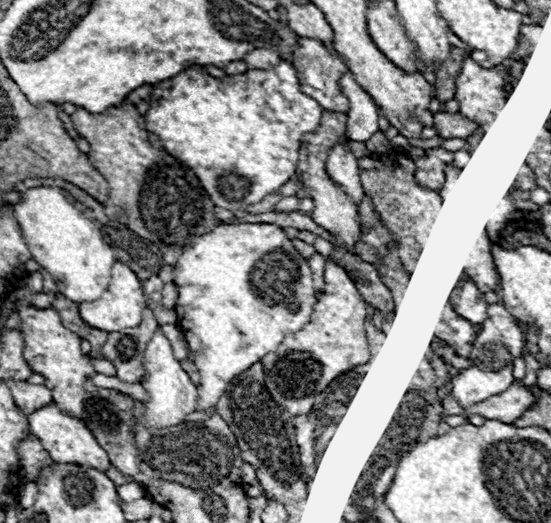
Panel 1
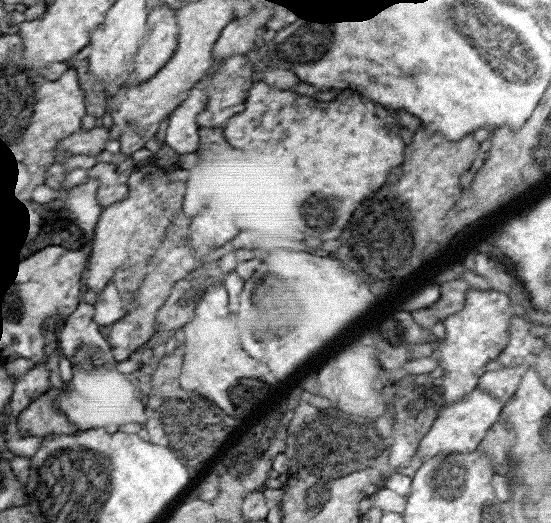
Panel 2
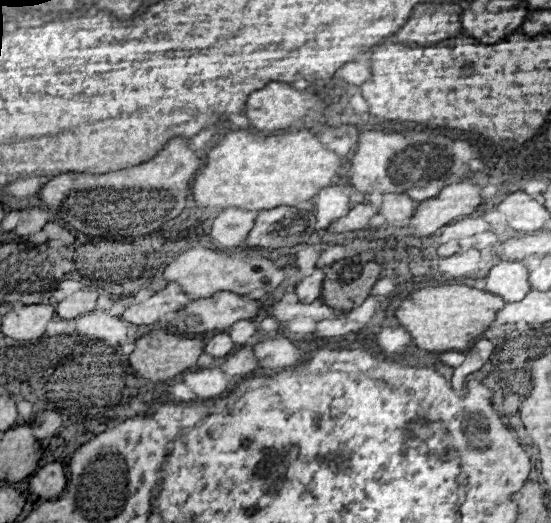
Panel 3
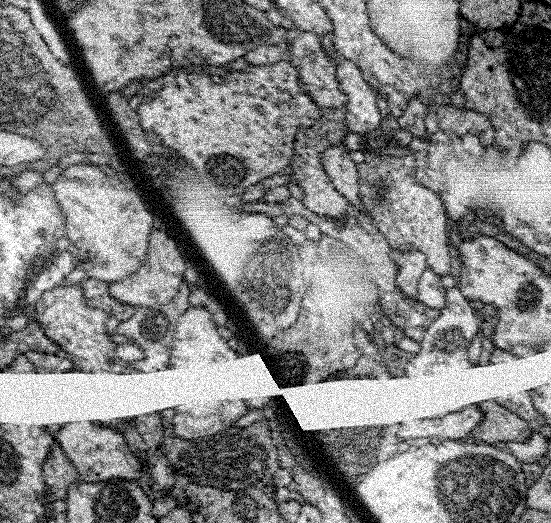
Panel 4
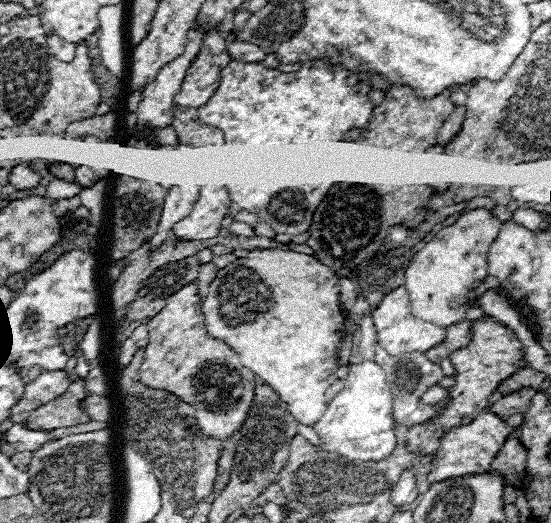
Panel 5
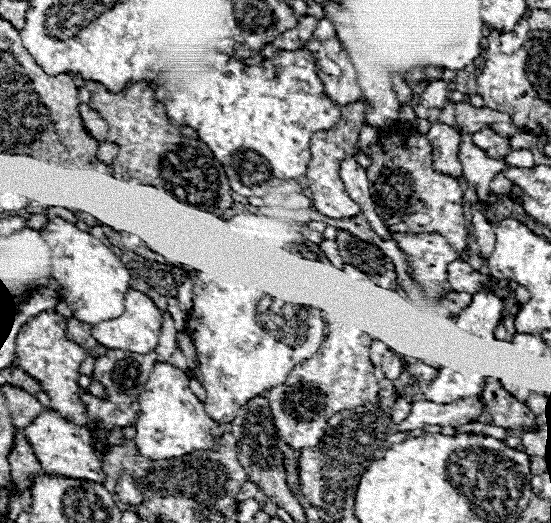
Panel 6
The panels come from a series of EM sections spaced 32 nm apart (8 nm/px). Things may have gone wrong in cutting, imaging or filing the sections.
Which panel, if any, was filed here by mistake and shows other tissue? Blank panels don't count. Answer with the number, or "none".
3

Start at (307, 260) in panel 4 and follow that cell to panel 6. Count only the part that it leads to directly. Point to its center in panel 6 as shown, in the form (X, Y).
(330, 247)

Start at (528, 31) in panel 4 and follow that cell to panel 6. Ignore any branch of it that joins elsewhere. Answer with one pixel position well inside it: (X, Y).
(540, 87)

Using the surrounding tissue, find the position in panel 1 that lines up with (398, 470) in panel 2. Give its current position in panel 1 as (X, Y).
(130, 480)

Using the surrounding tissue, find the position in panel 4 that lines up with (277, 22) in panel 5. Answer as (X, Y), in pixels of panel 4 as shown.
(233, 23)

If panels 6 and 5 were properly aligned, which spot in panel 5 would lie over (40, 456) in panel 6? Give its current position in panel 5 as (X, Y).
(496, 450)

